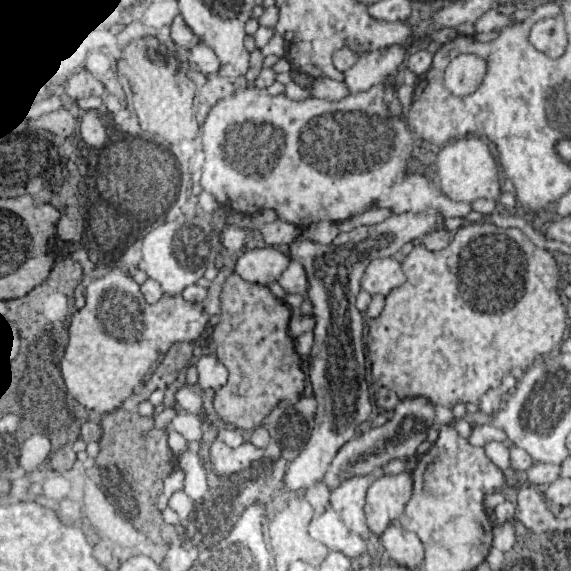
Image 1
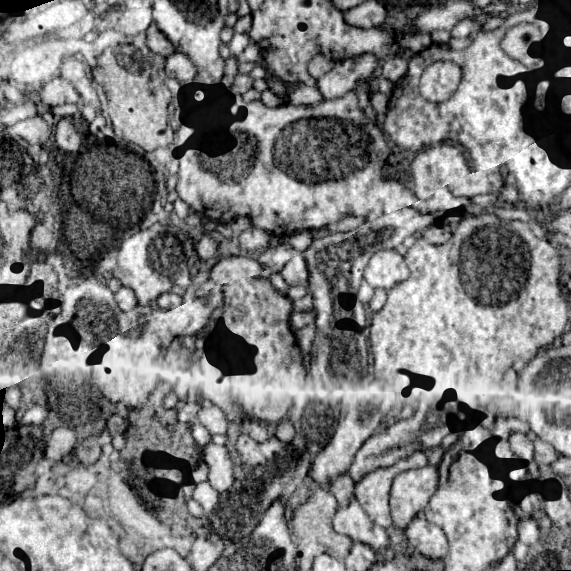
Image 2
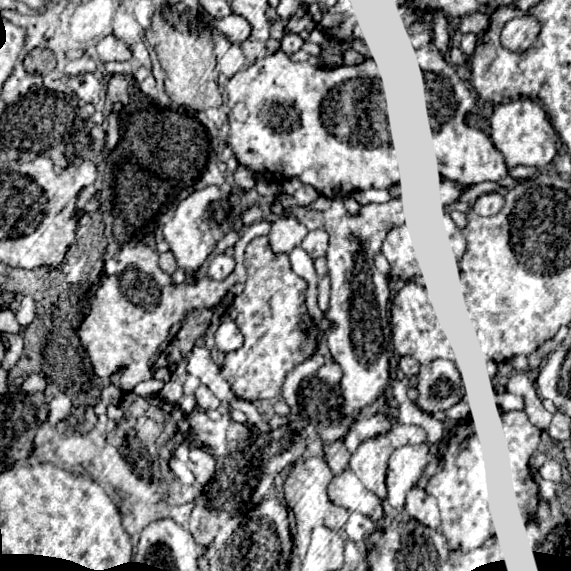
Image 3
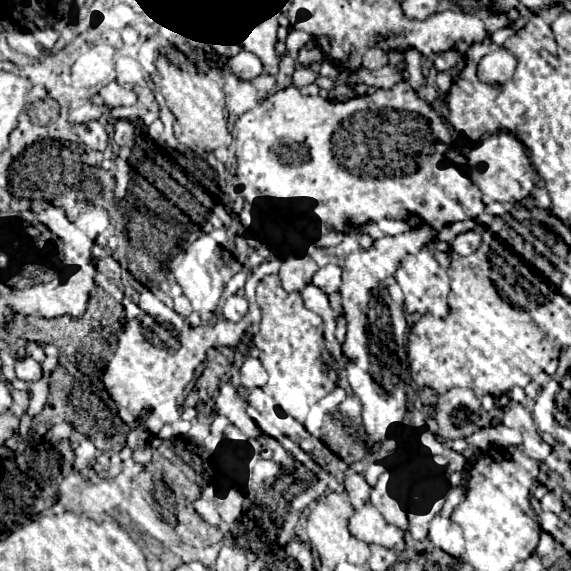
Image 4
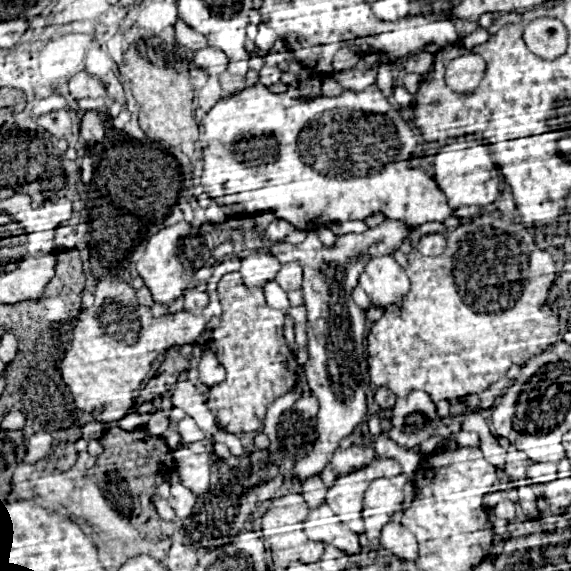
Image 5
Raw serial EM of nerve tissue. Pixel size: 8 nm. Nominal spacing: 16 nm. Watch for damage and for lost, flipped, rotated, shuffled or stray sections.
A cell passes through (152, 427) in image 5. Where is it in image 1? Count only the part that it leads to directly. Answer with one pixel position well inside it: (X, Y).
(162, 420)

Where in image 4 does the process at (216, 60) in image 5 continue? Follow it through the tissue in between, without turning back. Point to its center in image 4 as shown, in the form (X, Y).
(247, 66)

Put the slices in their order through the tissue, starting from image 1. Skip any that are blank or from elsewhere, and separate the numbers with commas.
1, 2, 5, 3, 4

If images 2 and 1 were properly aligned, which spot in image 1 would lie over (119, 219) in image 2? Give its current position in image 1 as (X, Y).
(144, 212)

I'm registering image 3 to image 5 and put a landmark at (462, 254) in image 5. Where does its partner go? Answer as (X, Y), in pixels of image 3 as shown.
(520, 213)

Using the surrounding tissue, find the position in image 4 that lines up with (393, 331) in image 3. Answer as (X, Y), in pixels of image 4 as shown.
(410, 362)

